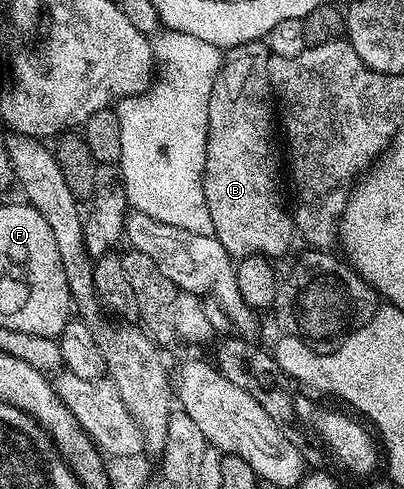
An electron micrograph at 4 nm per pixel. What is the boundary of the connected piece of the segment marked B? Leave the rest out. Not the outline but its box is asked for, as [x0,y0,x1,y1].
[204,40,296,258]

